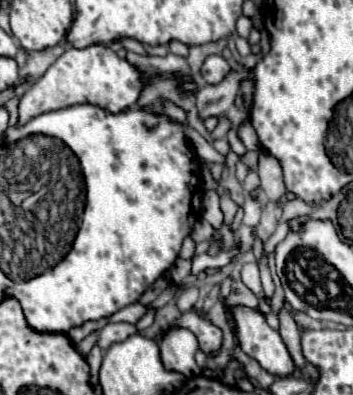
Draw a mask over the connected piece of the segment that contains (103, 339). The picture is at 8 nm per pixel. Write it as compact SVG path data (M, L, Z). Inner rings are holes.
M108 323L100 331L98 345L102 347L102 351L106 351L110 345L124 341L128 335L134 335L134 325L130 325L130 323Z

